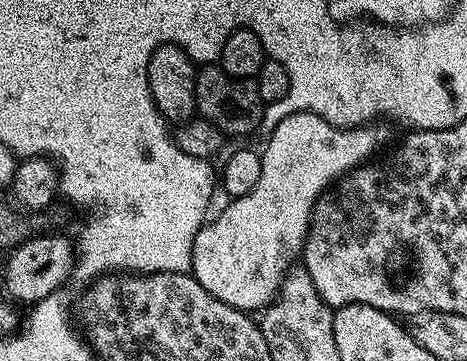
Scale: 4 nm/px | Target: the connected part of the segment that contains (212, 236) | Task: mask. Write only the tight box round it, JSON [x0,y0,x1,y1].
[190,113,391,309]

